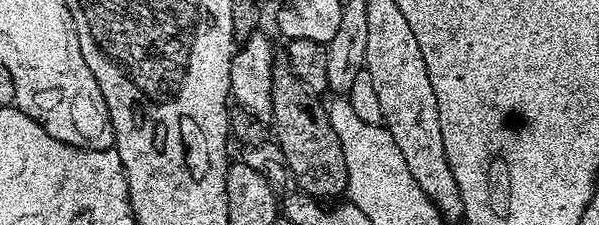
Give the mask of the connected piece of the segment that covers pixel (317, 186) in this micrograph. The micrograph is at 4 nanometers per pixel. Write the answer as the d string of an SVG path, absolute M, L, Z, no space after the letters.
M275 53L269 119L272 123L273 141L280 152L284 152L284 160L288 160L288 168L292 168L297 189L301 193L319 200L334 200L346 194L348 168L344 164L344 148L340 148L340 140L332 129L330 111L324 102L322 106L322 101L319 95L300 84L286 62L285 53Z

